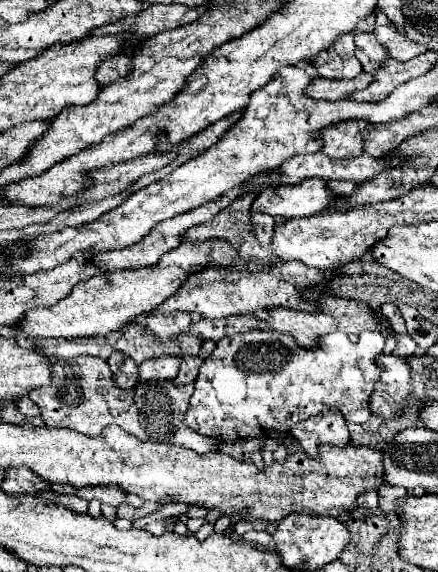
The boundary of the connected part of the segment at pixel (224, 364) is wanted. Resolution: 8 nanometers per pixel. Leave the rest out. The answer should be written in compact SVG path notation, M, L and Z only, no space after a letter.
M249 331L225 337L199 367L199 375L193 383L195 391L189 399L189 409L185 415L185 425L201 435L225 443L289 433L289 427L293 427L297 421L319 415L325 407L341 411L347 423L365 423L373 415L369 397L377 385L377 379L381 379L375 359L383 353L383 345L385 339L377 331L363 331L357 343L351 343L343 331L335 331L321 337L311 349L299 347L291 335L277 331Z

